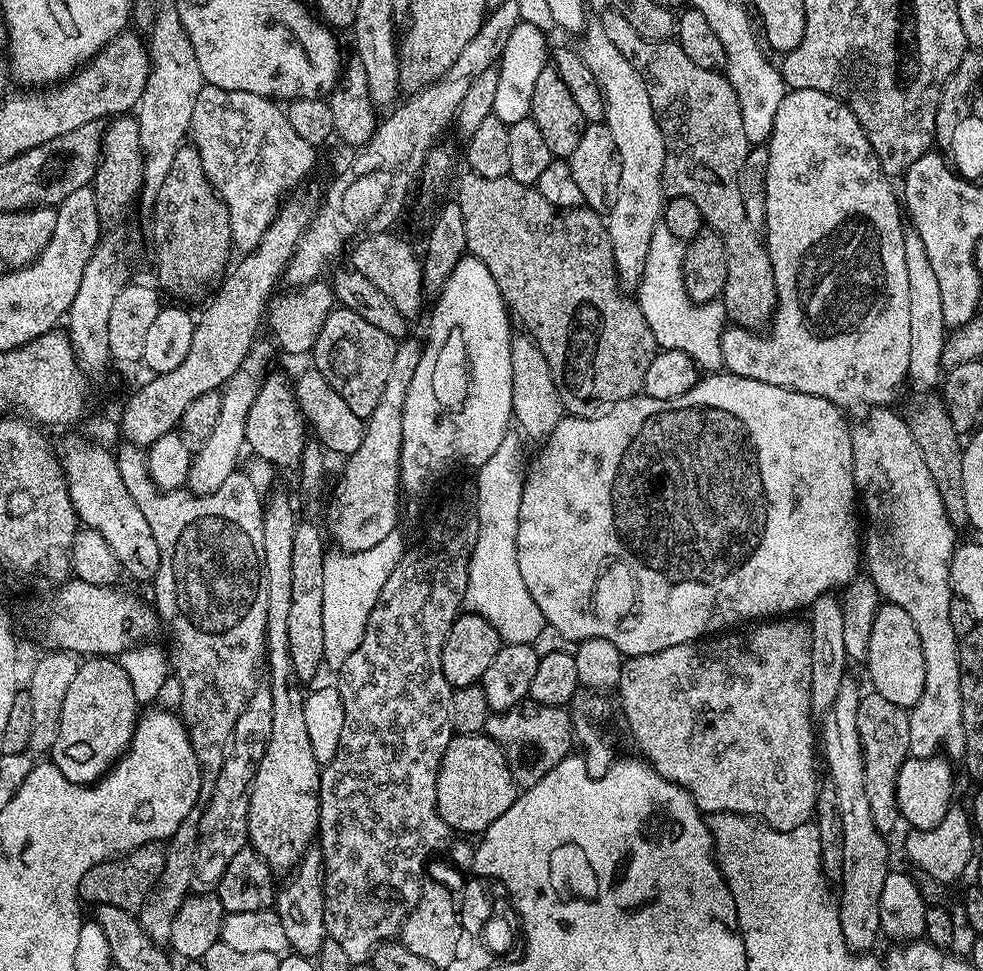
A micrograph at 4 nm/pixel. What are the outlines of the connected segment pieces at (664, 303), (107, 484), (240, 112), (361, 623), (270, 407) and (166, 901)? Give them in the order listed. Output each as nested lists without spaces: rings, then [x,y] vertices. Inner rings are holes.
[[[658,226],[650,240],[650,254],[646,254],[646,266],[638,286],[638,303],[650,330],[654,334],[657,345],[661,349],[682,350],[688,357],[696,361],[701,369],[709,373],[716,374],[724,368],[722,358],[722,346],[720,339],[726,327],[726,317],[723,303],[713,302],[711,304],[697,304],[688,296],[688,291],[684,285],[684,249],[685,241],[674,238],[670,230],[663,226]]]
[[[76,440],[62,448],[64,477],[68,479],[68,493],[76,511],[79,523],[85,529],[92,529],[106,540],[125,573],[136,580],[155,581],[160,565],[158,542],[150,531],[150,522],[138,510],[138,502],[130,498],[122,474],[118,474],[116,457],[104,448],[83,444]]]
[[[209,84],[194,102],[190,144],[202,158],[202,170],[226,202],[232,242],[241,253],[251,253],[279,214],[284,195],[312,172],[317,149],[294,130],[287,111],[277,101],[253,92],[222,90]]]
[[[399,535],[388,536],[378,546],[370,546],[361,552],[337,551],[336,556],[325,555],[322,570],[322,634],[324,635],[324,664],[339,670],[358,650],[362,642],[362,634],[366,630],[366,622],[370,618],[370,610],[378,602],[378,594],[382,586],[386,586],[386,578],[400,561],[406,551],[406,544],[399,540]]]
[[[272,376],[263,381],[260,386],[260,393],[254,398],[254,406],[246,418],[245,445],[252,448],[253,457],[264,460],[272,465],[273,469],[292,468],[299,469],[302,450],[306,443],[304,437],[306,432],[306,421],[296,407],[294,399],[294,388],[280,376]]]
[[[199,807],[190,810],[190,814],[186,814],[182,826],[178,826],[178,830],[174,830],[174,834],[167,840],[164,849],[164,869],[159,880],[156,881],[156,885],[153,886],[152,893],[148,895],[146,902],[138,913],[142,930],[146,930],[146,934],[150,936],[155,944],[161,946],[168,944],[170,929],[174,926],[174,916],[178,914],[182,902],[188,899],[194,888],[196,878],[194,874],[194,858],[198,854],[201,813]]]

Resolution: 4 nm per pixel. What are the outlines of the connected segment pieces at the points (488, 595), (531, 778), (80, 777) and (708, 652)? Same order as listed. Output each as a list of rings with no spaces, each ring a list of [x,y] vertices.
[[[510,430],[506,438],[502,438],[502,446],[486,458],[486,462],[475,473],[476,509],[478,510],[478,542],[472,551],[470,566],[468,567],[468,585],[462,604],[467,611],[475,616],[486,618],[494,630],[498,630],[501,641],[505,644],[530,644],[535,645],[536,639],[546,632],[542,610],[530,598],[530,590],[526,590],[526,582],[522,582],[522,574],[518,570],[518,510],[522,506],[522,490],[526,475],[526,460],[524,464],[524,448],[516,437],[516,432]]]
[[[525,702],[505,712],[492,712],[486,718],[483,735],[498,742],[508,759],[510,774],[520,790],[542,782],[542,778],[546,778],[546,774],[550,774],[550,770],[565,760],[574,748],[572,719],[568,717],[567,707]]]
[[[107,656],[88,658],[81,663],[74,674],[74,682],[66,690],[66,702],[62,702],[60,721],[58,722],[58,738],[54,738],[54,746],[50,753],[51,763],[70,782],[75,784],[95,784],[101,780],[120,757],[127,752],[138,719],[138,703],[130,678],[120,665],[119,659]]]
[[[768,618],[763,622],[753,623],[751,626],[745,627],[743,630],[732,630],[727,634],[717,635],[715,638],[701,638],[698,640],[691,640],[685,644],[678,646],[670,646],[666,650],[658,650],[654,654],[646,654],[645,656],[629,656],[624,661],[622,666],[622,674],[620,675],[620,683],[618,685],[618,703],[620,709],[624,712],[624,723],[630,736],[636,739],[636,744],[640,747],[639,755],[648,761],[648,765],[654,769],[658,774],[662,774],[662,778],[666,778],[670,782],[674,782],[678,786],[682,786],[692,797],[694,802],[700,808],[700,811],[705,814],[715,814],[717,812],[738,812],[742,816],[755,818],[757,821],[763,822],[769,828],[777,828],[779,832],[788,832],[795,825],[809,823],[813,819],[816,810],[816,790],[818,787],[818,779],[816,780],[816,760],[818,756],[818,732],[812,729],[812,719],[814,713],[810,706],[810,662],[812,655],[810,654],[810,646],[812,645],[812,630],[807,623],[804,624],[800,618]]]

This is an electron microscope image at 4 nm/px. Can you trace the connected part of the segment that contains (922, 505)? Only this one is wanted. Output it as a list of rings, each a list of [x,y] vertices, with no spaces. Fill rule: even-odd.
[[[891,407],[871,409],[867,414],[868,417],[852,428],[852,453],[854,454],[854,482],[858,493],[859,503],[862,505],[862,516],[868,519],[868,529],[862,532],[862,556],[866,561],[866,575],[872,580],[877,588],[879,595],[883,597],[889,604],[897,604],[902,606],[902,610],[906,610],[906,614],[910,614],[914,626],[918,629],[918,638],[922,642],[922,658],[926,658],[926,686],[922,690],[922,698],[908,712],[908,721],[910,722],[910,753],[916,758],[932,758],[945,748],[949,752],[949,757],[956,758],[964,755],[964,727],[962,726],[962,690],[960,689],[960,677],[962,669],[960,666],[960,640],[954,634],[954,629],[950,626],[950,602],[954,597],[952,591],[952,579],[950,578],[950,566],[952,565],[952,556],[958,547],[958,529],[950,522],[950,518],[946,512],[946,506],[942,502],[942,494],[938,490],[938,486],[934,486],[934,478],[930,478],[930,469],[926,466],[926,458],[922,454],[922,450],[918,446],[918,442],[914,442],[914,434],[908,426],[907,419],[903,415],[892,412]]]

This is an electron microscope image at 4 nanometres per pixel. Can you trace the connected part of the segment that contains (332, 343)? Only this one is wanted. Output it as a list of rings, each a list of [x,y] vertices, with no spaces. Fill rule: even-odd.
[[[336,306],[318,334],[310,359],[316,363],[313,364],[315,371],[320,372],[326,382],[330,382],[330,386],[346,401],[346,406],[350,406],[360,420],[367,421],[368,416],[376,412],[386,382],[390,382],[396,345],[397,341],[390,334],[384,334],[366,322],[362,314]]]

